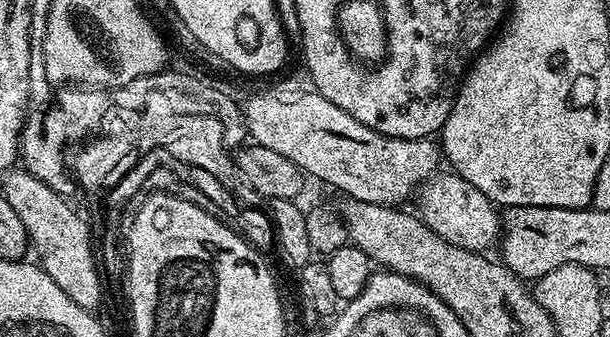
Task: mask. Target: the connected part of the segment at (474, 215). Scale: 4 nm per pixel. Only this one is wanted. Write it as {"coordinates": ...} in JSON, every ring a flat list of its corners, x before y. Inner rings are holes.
{"coordinates":[[436,173,419,188,417,214,437,237,449,241,449,245,457,245,461,249,486,252,486,247,496,246,501,235,501,215,496,204,492,203,481,189,473,189,469,181,454,173]]}

